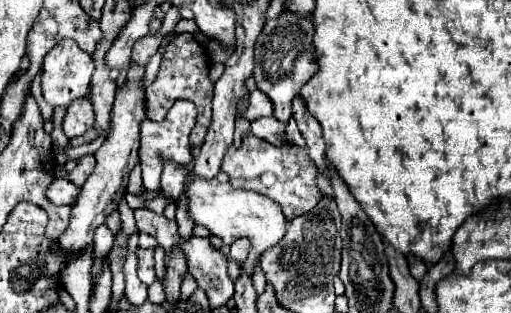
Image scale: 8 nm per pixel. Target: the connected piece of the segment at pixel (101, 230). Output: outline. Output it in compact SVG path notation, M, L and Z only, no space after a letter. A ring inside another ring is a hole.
M102 225L102 227L98 227L96 229L96 235L94 235L94 251L92 251L92 281L96 281L96 275L100 273L100 269L102 269L102 265L104 263L100 263L100 259L104 259L104 255L110 251L110 247L112 247L112 243L114 243L114 235L112 235L112 231L106 227L106 225Z

